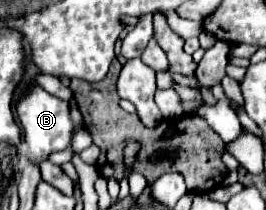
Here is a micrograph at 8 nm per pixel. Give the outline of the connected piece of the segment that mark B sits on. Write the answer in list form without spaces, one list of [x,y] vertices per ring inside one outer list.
[[[31,86],[31,90],[21,96],[17,102],[17,114],[21,120],[21,126],[25,130],[25,142],[27,142],[27,158],[33,164],[41,164],[49,158],[49,154],[65,150],[71,140],[73,120],[69,114],[69,102],[59,100],[57,96],[45,92],[41,86]]]

